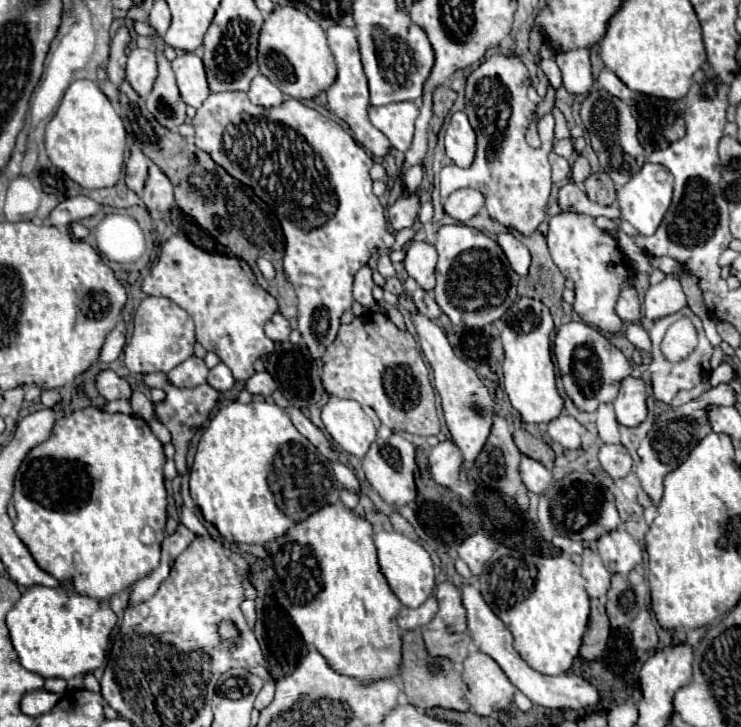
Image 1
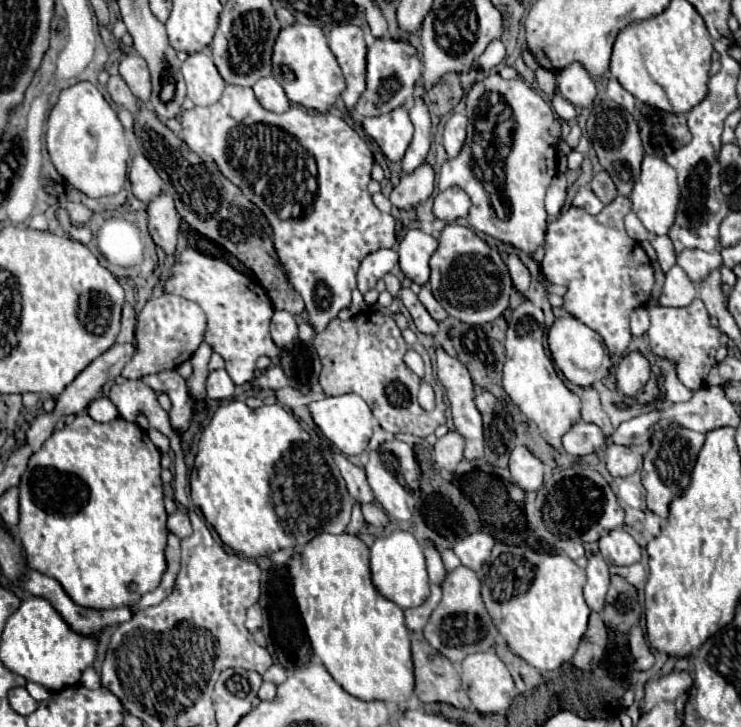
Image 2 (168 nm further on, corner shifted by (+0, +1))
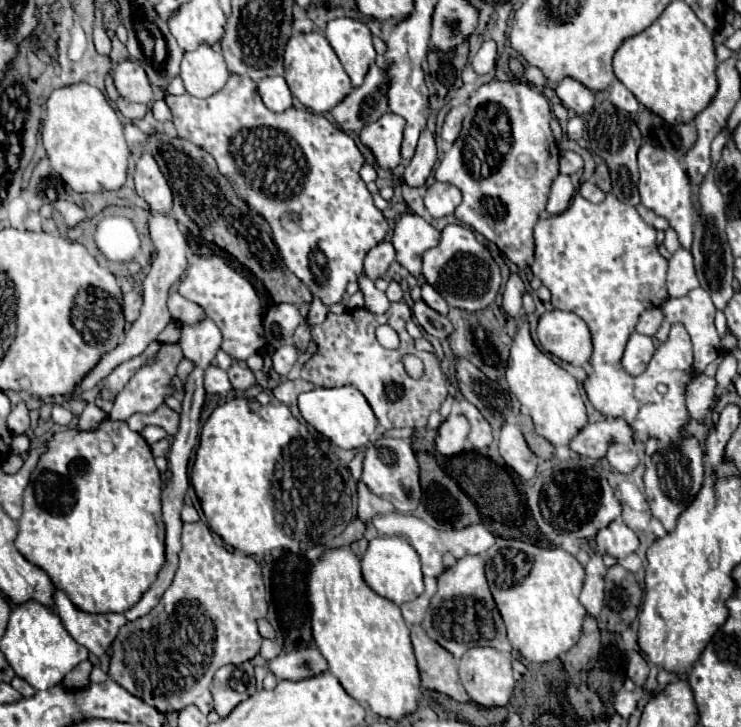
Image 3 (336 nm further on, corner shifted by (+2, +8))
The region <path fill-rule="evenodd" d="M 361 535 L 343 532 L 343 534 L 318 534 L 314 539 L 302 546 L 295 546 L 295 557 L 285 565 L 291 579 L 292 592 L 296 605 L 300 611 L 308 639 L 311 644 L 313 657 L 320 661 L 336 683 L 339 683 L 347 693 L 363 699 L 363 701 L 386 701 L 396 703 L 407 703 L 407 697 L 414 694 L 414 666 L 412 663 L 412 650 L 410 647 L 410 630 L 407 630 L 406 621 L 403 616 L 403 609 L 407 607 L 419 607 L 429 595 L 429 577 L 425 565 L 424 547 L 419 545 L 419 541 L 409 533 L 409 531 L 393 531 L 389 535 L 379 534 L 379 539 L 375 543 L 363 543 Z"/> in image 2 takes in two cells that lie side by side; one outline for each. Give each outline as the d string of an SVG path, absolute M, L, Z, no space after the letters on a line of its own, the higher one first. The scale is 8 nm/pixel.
M393 531L389 535L379 534L379 539L375 543L370 543L370 568L372 581L379 593L399 605L401 609L407 607L419 607L429 595L429 577L425 565L424 547L419 545L419 541L409 533L409 531Z
M324 532L315 536L314 539L310 539L308 543L304 543L302 546L295 546L295 557L291 557L291 560L285 565L290 575L293 596L311 644L313 657L325 666L325 669L329 671L336 683L339 683L347 693L358 699L363 699L363 701L380 700L407 703L407 697L410 695L411 698L414 694L414 666L410 647L410 630L407 630L406 627L403 609L393 601L383 597L373 584L370 568L370 545L369 543L365 545L361 538L361 535L346 532L343 532L343 534L327 534Z

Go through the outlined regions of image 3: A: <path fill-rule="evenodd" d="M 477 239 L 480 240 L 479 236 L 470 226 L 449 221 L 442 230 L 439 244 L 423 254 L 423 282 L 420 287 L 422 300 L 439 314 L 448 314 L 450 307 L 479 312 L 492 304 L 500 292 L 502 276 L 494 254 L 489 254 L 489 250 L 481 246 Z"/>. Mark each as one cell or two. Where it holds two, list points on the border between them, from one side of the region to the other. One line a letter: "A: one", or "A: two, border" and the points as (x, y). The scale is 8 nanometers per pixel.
A: two, border (423, 282), (427, 282), (444, 299), (449, 307)

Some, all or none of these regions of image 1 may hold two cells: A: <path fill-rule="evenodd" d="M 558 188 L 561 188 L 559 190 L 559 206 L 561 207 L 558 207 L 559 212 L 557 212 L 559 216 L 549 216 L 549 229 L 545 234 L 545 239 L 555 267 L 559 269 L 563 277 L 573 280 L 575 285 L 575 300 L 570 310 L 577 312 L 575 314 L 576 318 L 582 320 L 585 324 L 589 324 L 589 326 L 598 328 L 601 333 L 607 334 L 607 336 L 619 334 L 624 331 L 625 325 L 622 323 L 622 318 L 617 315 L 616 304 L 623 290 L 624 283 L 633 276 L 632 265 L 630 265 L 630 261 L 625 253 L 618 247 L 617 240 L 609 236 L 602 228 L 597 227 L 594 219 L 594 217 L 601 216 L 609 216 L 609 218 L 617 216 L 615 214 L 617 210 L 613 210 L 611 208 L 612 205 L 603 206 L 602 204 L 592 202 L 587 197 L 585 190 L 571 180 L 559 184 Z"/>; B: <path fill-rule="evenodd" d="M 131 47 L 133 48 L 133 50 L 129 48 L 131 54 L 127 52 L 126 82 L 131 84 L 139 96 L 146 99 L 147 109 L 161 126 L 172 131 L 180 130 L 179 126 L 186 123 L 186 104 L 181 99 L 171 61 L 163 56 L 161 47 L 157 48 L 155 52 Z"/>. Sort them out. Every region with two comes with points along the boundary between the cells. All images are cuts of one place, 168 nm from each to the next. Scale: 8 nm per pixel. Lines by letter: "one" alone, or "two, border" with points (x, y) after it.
A: two, border (559, 211), (582, 212), (593, 217)
B: two, border (156, 50), (155, 66), (157, 74), (146, 98)

